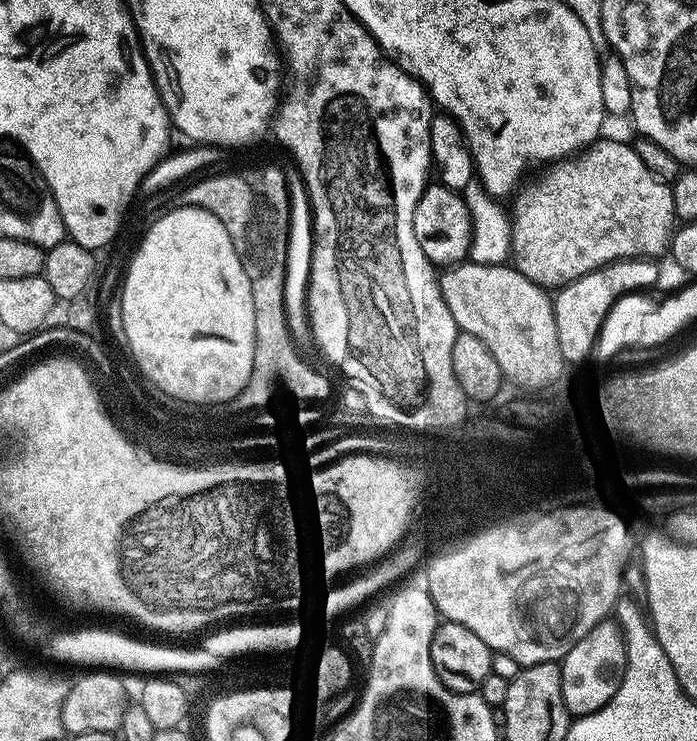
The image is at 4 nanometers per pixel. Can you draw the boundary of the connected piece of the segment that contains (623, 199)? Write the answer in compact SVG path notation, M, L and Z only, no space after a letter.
M597 139L571 158L561 158L545 167L548 169L537 180L530 181L528 185L525 183L515 193L516 205L510 208L511 259L523 276L545 289L559 289L590 274L595 268L614 264L617 260L660 258L656 256L669 251L672 234L678 224L671 187L648 168L642 158L638 158L631 143L604 139Z

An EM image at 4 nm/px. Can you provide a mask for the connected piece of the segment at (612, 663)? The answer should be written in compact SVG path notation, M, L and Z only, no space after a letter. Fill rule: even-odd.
M612 618L604 620L577 642L560 662L562 668L561 688L565 706L572 716L596 713L616 693L617 670L628 661L626 639L620 624Z

